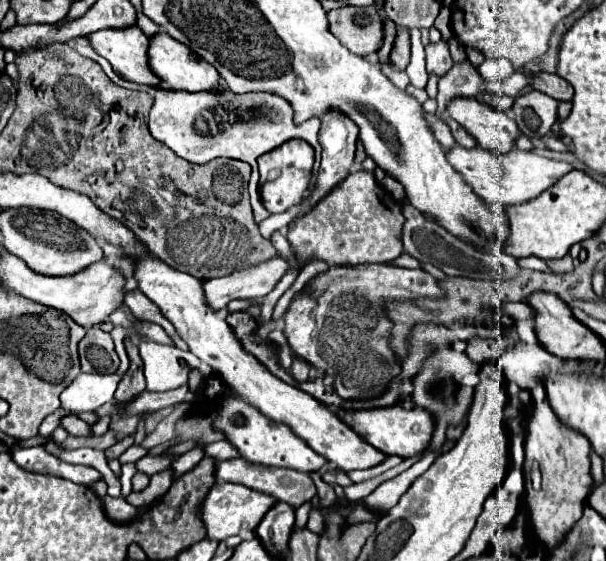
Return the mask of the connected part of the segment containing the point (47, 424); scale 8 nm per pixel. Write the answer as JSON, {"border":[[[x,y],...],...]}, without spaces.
{"border":[[[60,408],[57,410],[57,412],[54,412],[49,415],[41,423],[39,427],[39,435],[46,437],[51,434],[58,427],[59,420],[69,414],[71,414],[71,412]]]}

